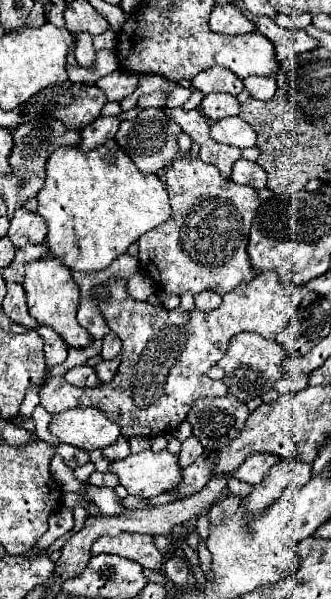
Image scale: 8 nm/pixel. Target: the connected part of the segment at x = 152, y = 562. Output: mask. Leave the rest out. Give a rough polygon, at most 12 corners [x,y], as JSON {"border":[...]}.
{"border":[[102,536],[92,554],[116,554],[156,572],[164,556],[152,536]]}

